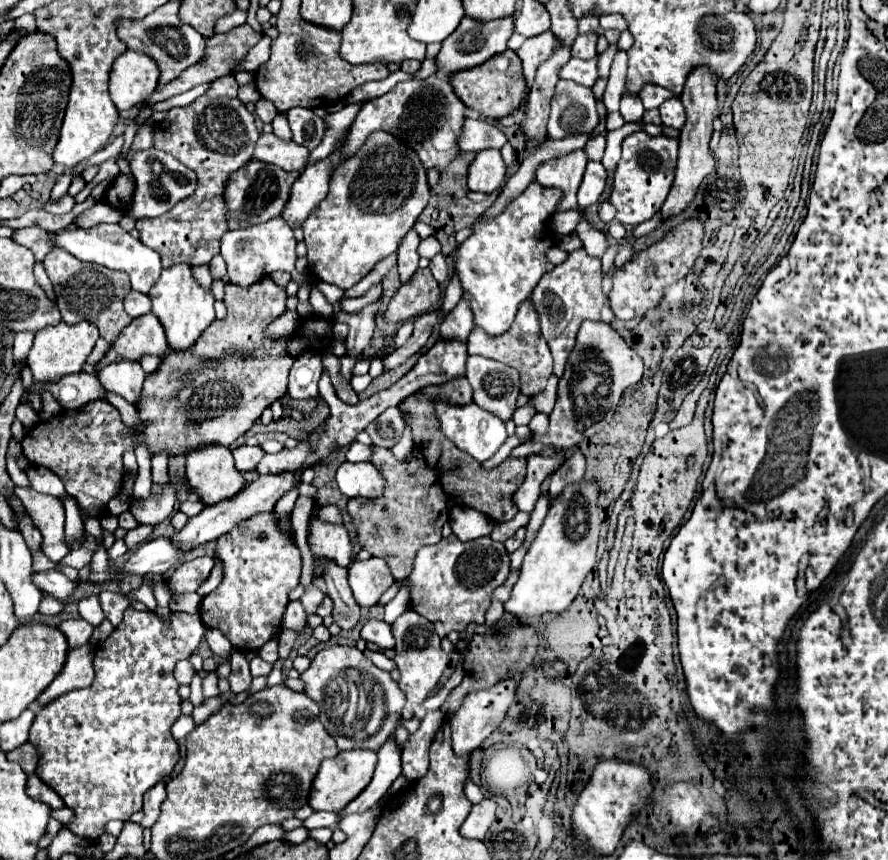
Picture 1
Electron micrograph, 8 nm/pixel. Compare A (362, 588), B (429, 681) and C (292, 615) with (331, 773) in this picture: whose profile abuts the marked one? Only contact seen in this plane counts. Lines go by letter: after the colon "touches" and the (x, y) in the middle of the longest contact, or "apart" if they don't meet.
A: apart
B: apart
C: apart

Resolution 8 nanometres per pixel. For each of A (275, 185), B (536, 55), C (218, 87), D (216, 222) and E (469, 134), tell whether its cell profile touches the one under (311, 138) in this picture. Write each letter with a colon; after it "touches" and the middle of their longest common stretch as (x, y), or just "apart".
A: apart
B: apart
C: apart
D: apart
E: apart

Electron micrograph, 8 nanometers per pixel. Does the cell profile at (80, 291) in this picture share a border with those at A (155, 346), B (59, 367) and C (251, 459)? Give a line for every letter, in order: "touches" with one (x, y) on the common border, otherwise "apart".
A: touches (121, 330)
B: touches (83, 320)
C: apart

